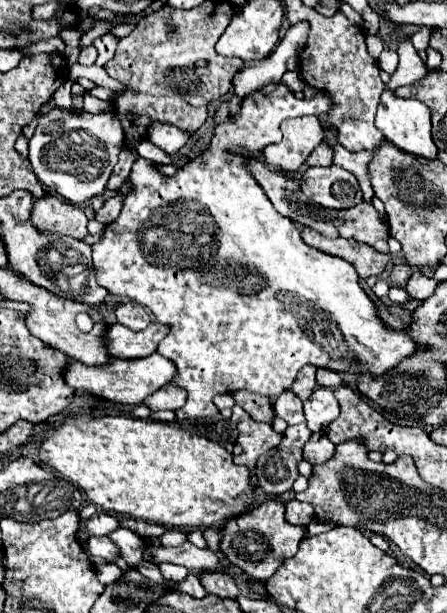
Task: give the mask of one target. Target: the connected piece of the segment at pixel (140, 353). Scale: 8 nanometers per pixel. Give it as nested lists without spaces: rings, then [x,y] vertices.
[[[119,323],[109,327],[109,353],[119,359],[141,359],[157,351],[159,341],[169,333],[167,325],[151,323],[145,331],[131,331]]]

